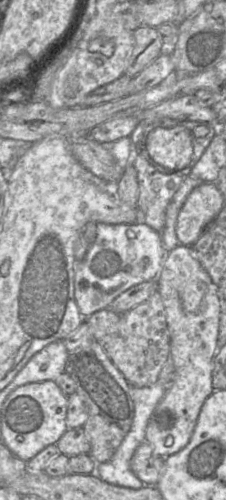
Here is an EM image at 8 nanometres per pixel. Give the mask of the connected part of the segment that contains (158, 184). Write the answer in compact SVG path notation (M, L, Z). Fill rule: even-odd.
M134 144L131 146L129 164L137 172L141 220L160 233L165 226L167 207L181 186L185 174L157 170L138 153Z

